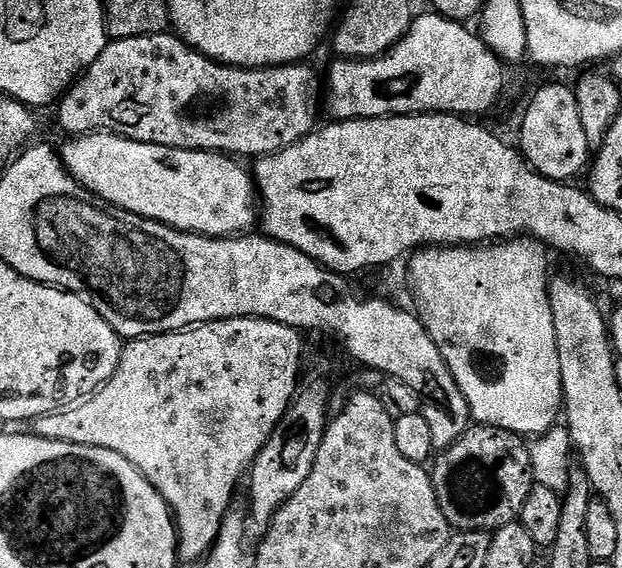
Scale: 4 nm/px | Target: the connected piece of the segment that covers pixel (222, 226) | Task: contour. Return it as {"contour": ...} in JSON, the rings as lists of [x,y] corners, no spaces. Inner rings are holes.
{"contour":[[[108,130],[70,136],[65,141],[60,157],[67,172],[108,204],[208,238],[242,236],[253,222],[255,225],[256,187],[251,171],[231,155],[137,142]]]}

